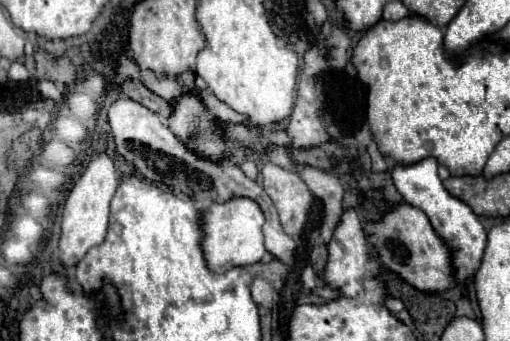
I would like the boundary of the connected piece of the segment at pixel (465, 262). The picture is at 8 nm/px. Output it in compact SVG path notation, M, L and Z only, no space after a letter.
M426 157L412 165L396 163L392 169L392 179L394 179L396 189L404 197L404 201L410 203L412 207L422 209L428 215L436 233L452 245L452 249L454 249L452 263L456 269L456 279L466 281L466 277L472 275L480 267L480 259L482 259L482 253L486 247L486 231L484 231L482 223L478 221L478 217L474 215L474 211L464 201L460 201L458 197L454 197L446 191L444 183L438 175L438 161L434 157Z

